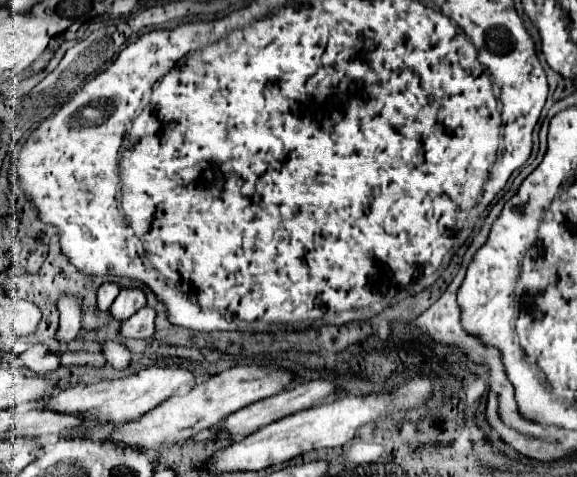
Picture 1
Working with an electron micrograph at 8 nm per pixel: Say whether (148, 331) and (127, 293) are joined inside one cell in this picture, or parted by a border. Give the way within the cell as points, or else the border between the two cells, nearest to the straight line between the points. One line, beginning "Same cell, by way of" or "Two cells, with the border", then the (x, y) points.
Two cells, with the border (122, 321), (126, 321), (128, 318), (130, 318), (130, 316), (133, 316), (135, 313), (138, 313), (138, 310), (141, 310), (144, 306), (147, 306)

